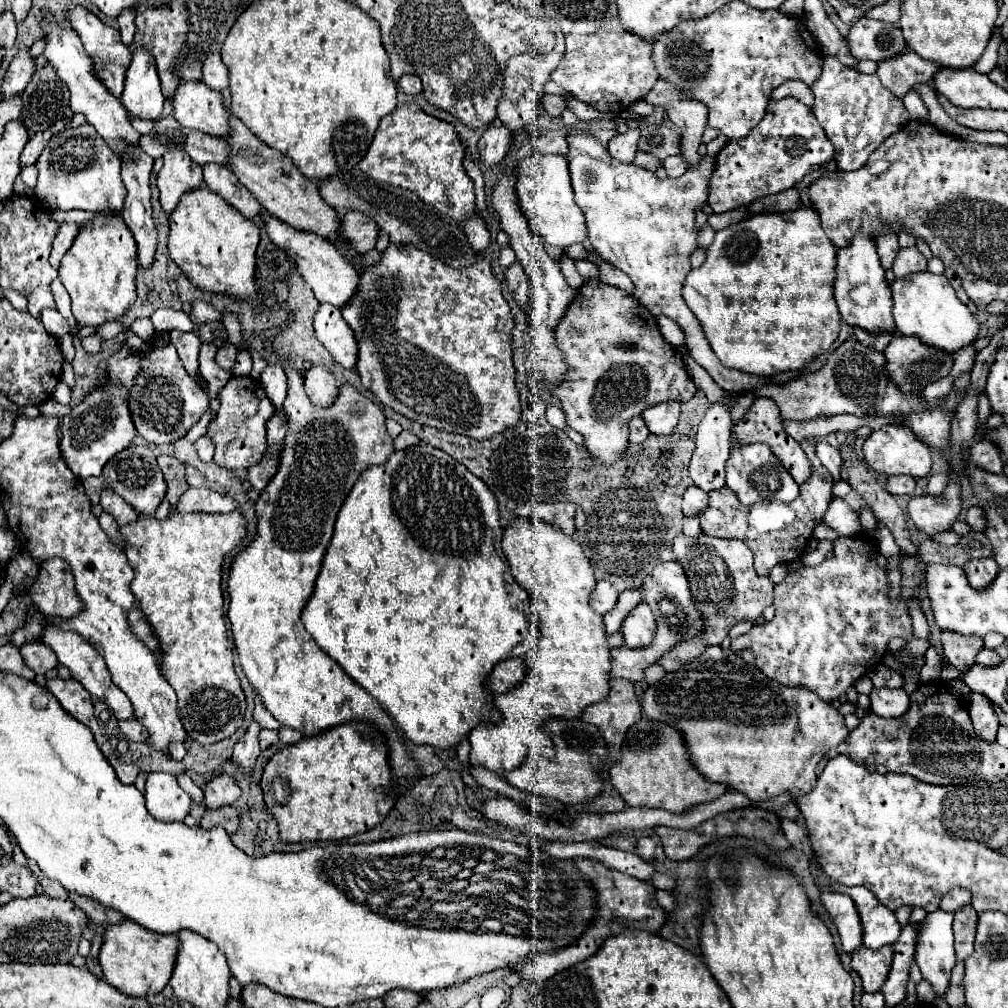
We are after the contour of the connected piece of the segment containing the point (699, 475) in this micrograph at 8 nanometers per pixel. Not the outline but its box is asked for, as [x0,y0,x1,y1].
[690,403,732,493]

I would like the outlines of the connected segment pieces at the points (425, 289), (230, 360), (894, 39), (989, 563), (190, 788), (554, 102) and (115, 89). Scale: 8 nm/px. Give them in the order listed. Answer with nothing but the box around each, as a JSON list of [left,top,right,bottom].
[[342,243,520,439],[216,343,238,373],[848,17,906,63],[962,559,1000,591],[177,773,204,807],[542,95,566,117],[68,7,132,97]]

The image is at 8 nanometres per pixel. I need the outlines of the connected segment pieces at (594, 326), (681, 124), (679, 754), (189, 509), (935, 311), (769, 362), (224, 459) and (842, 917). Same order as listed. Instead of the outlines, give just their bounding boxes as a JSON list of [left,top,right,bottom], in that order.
[[526,279,696,465],[644,79,708,165],[610,719,728,815],[178,487,238,513],[892,271,980,355],[684,205,840,377],[208,376,276,471],[820,891,862,953]]

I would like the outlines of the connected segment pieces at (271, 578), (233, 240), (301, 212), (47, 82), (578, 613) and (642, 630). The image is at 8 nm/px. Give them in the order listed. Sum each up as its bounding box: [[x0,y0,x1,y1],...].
[[228,371,422,789],[168,189,266,309],[228,115,340,245],[22,63,70,131],[470,517,610,773],[622,603,656,647]]

